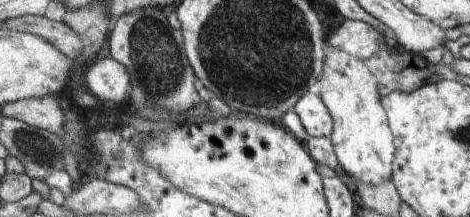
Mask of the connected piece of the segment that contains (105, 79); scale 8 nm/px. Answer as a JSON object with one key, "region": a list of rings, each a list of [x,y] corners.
{"region":[[[112,56],[92,63],[87,70],[84,84],[99,102],[123,102],[131,98],[131,72]]]}

